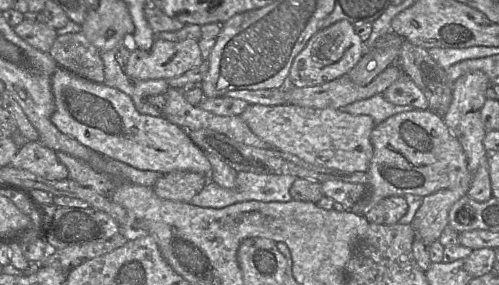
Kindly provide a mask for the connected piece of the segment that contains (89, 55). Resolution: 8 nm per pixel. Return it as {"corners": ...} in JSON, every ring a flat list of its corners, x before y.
{"corners":[[81,32,57,36,48,53,59,67,95,83,104,82,100,52]]}

